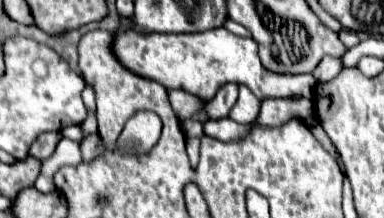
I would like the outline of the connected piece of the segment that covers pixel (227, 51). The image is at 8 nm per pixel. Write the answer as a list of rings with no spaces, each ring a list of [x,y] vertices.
[[[133,27],[119,29],[113,35],[111,43],[113,55],[119,63],[145,79],[153,79],[161,83],[165,89],[183,89],[211,101],[213,95],[225,83],[243,83],[247,85],[259,99],[263,97],[307,97],[313,99],[315,83],[313,75],[277,75],[261,69],[261,61],[257,55],[257,43],[253,39],[237,37],[223,27],[201,31],[201,33],[137,33]]]

